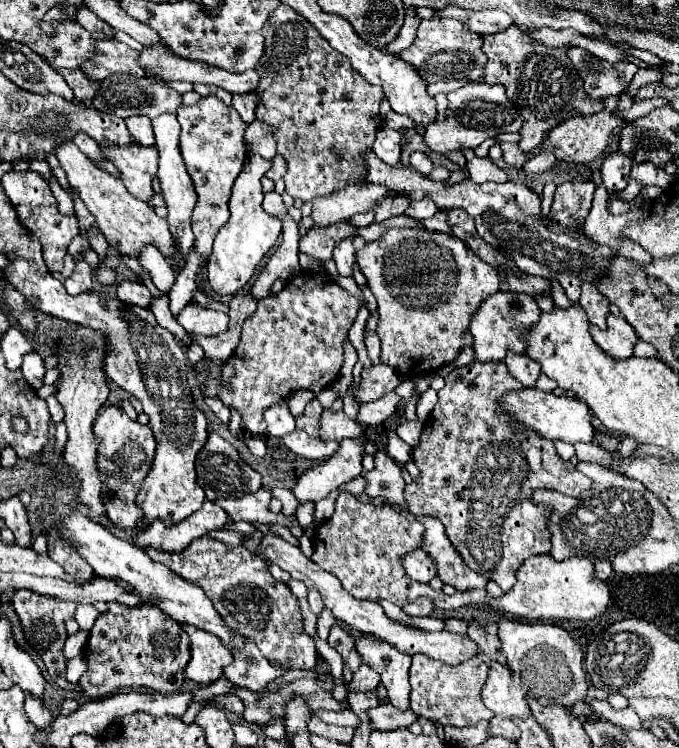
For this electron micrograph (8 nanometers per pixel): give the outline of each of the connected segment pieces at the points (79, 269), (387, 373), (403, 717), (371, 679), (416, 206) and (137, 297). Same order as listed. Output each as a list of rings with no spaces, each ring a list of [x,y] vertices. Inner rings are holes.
[[[84,260],[76,262],[74,274],[70,278],[66,278],[64,286],[66,286],[68,294],[72,294],[72,296],[92,290],[92,270],[90,270],[90,266]]]
[[[372,366],[368,370],[362,370],[362,380],[360,380],[360,384],[352,396],[358,404],[372,402],[372,400],[384,396],[386,392],[396,390],[398,384],[400,384],[400,378],[392,368]]]
[[[388,702],[380,704],[378,708],[370,710],[370,718],[372,718],[372,726],[376,730],[396,730],[396,728],[406,728],[410,726],[418,716],[412,710],[396,710],[394,706],[390,706]]]
[[[362,664],[358,672],[354,672],[354,678],[350,682],[350,686],[354,690],[370,690],[370,688],[378,688],[380,684],[380,674],[376,674],[368,664]]]
[[[422,198],[422,200],[414,200],[410,202],[410,206],[406,208],[406,216],[412,216],[416,220],[426,220],[432,218],[438,212],[438,206],[432,202],[432,198]]]
[[[120,282],[118,284],[118,298],[124,302],[124,304],[132,304],[132,306],[150,306],[150,292],[144,284],[138,284],[138,282]]]

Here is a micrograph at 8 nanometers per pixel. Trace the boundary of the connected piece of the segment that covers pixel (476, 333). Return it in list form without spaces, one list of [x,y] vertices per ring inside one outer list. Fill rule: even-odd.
[[[496,292],[492,298],[482,302],[480,310],[474,314],[470,324],[470,334],[474,338],[474,362],[502,362],[508,352],[524,354],[526,344],[522,342],[524,332],[538,320],[540,308],[528,294],[516,294],[516,292]],[[514,302],[520,304],[520,310],[512,308]]]

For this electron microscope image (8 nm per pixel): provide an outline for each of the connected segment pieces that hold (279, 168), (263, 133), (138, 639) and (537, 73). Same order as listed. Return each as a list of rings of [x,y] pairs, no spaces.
[[[276,156],[276,158],[272,160],[272,168],[268,170],[268,178],[276,182],[276,180],[280,180],[284,174],[286,174],[286,162],[284,162],[282,156]]]
[[[254,120],[248,130],[246,130],[246,146],[250,148],[252,154],[260,154],[266,158],[274,158],[276,156],[276,138],[274,138],[274,128]]]
[[[108,602],[108,608],[108,614],[102,614],[90,630],[90,640],[84,650],[88,656],[88,670],[80,678],[84,696],[100,700],[124,686],[142,686],[166,696],[180,692],[184,668],[190,658],[188,634],[182,626],[156,606],[130,610],[118,602]]]
[[[508,28],[500,34],[484,36],[482,50],[488,54],[486,76],[488,84],[504,84],[506,94],[512,102],[520,106],[520,114],[524,118],[524,126],[520,130],[520,148],[524,152],[534,150],[542,136],[556,128],[570,116],[570,110],[580,110],[586,114],[596,114],[604,108],[604,100],[592,100],[584,94],[582,80],[574,70],[570,58],[566,56],[568,48],[548,48],[532,38],[528,38],[518,28]]]

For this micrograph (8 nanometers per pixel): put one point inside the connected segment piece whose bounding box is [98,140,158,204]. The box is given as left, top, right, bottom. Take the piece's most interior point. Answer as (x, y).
(137, 165)

